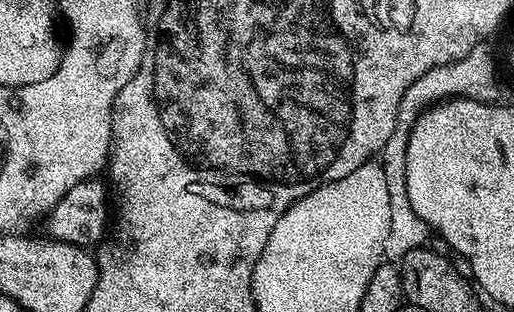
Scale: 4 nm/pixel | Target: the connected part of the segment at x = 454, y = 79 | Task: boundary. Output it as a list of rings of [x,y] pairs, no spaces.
[[[479,45],[472,49],[460,61],[452,61],[444,65],[436,65],[428,69],[408,89],[404,89],[404,97],[400,101],[396,129],[392,137],[383,145],[380,152],[380,162],[384,169],[384,181],[388,181],[388,205],[392,208],[392,221],[388,225],[388,241],[384,241],[384,256],[393,264],[401,264],[402,259],[409,251],[416,251],[427,246],[426,238],[432,235],[426,222],[412,209],[412,201],[408,199],[408,185],[406,184],[406,166],[408,165],[408,141],[414,122],[423,111],[431,108],[442,100],[457,96],[459,93],[473,93],[483,101],[497,100],[498,95],[498,67],[494,64],[494,55]]]

